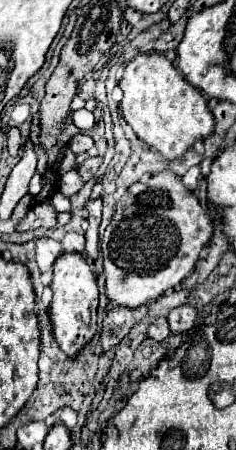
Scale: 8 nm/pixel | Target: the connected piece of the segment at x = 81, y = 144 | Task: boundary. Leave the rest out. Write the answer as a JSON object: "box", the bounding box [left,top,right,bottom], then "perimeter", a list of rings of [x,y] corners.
{"box":[68,133,94,153],"perimeter":[[[78,133],[76,137],[72,137],[72,141],[68,143],[68,147],[70,147],[74,153],[84,153],[84,151],[88,151],[90,147],[94,147],[94,139],[92,139],[88,133]]]}

